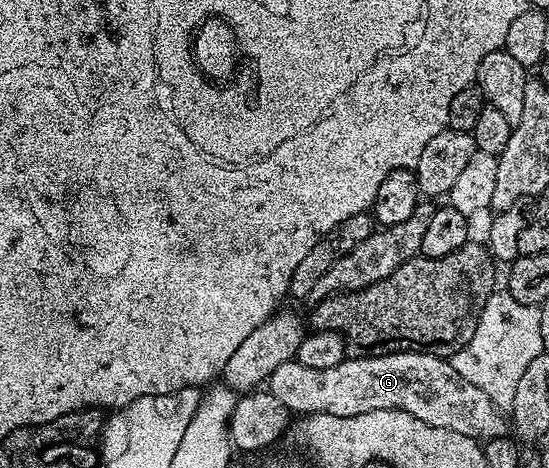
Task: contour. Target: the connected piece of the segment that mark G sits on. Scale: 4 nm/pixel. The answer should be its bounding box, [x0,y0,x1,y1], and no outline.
[268,350,508,440]

